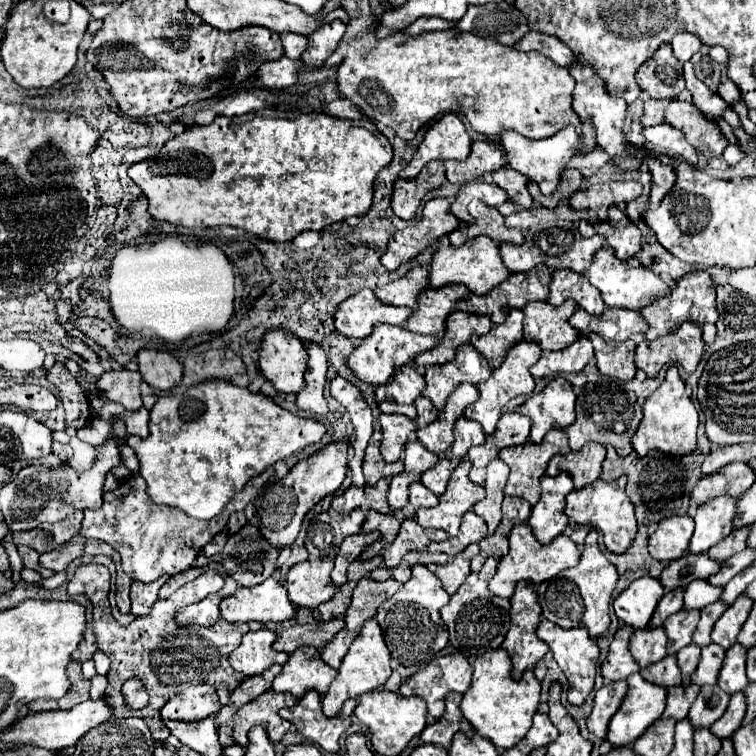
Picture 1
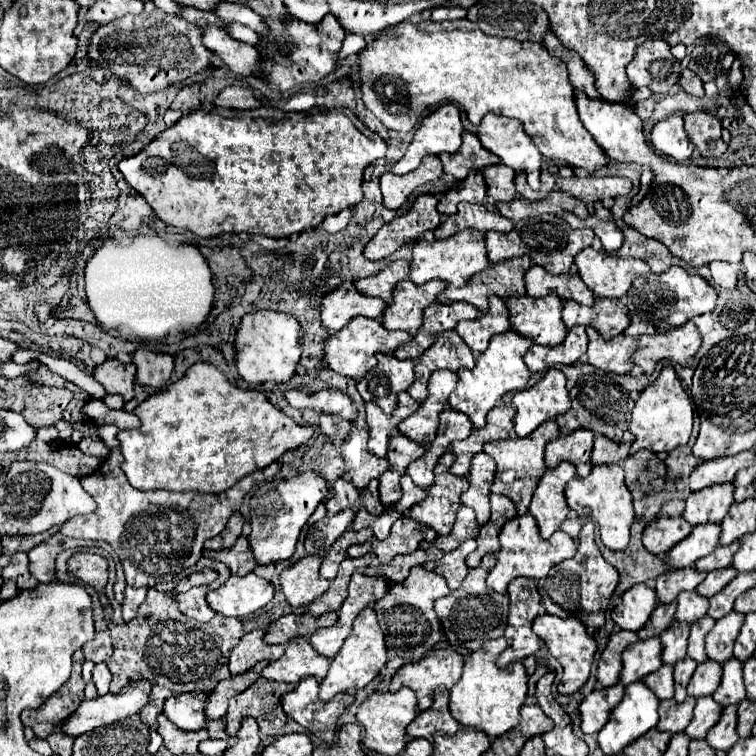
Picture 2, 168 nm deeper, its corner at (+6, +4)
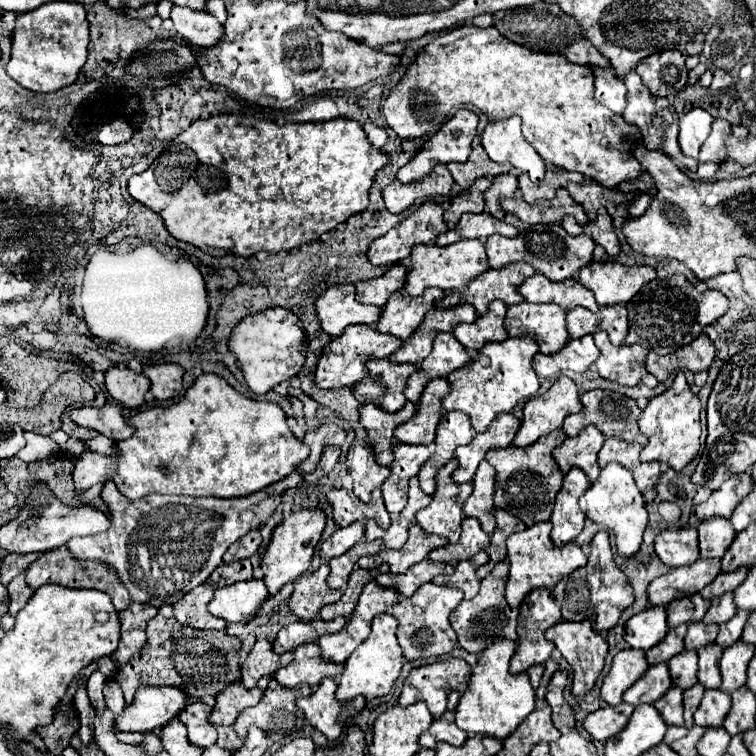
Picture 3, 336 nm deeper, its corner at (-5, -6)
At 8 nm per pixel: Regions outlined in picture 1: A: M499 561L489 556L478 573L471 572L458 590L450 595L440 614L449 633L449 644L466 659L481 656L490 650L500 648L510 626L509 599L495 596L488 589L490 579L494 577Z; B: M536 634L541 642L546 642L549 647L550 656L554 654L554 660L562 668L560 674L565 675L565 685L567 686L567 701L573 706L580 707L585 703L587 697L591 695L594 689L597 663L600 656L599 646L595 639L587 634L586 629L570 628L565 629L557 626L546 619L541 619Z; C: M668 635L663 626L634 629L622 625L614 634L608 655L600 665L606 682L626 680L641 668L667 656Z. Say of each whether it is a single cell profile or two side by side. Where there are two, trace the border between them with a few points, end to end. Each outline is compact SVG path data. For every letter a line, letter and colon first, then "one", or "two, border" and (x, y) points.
A: one
B: one
C: two, border (635, 629), (629, 638), (628, 648), (640, 668)

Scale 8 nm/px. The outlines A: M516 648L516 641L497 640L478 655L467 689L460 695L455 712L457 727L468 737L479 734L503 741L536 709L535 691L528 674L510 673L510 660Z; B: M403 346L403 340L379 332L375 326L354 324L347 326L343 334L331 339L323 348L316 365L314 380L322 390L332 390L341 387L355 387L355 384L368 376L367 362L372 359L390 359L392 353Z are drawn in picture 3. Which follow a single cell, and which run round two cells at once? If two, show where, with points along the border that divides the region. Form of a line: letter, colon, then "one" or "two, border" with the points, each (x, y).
A: one
B: one

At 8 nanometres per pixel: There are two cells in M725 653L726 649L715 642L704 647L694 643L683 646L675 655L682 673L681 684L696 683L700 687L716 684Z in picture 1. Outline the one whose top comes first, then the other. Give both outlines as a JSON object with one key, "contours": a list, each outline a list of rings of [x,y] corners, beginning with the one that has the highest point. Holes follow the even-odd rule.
{"contours":[[[[715,642],[701,647],[699,664],[691,675],[691,683],[696,683],[700,687],[716,684],[725,653],[726,649]]],[[[694,643],[683,646],[681,650],[676,653],[678,661],[678,667],[682,673],[682,685],[691,683],[691,675],[699,664],[701,655],[701,646],[697,646]]]]}

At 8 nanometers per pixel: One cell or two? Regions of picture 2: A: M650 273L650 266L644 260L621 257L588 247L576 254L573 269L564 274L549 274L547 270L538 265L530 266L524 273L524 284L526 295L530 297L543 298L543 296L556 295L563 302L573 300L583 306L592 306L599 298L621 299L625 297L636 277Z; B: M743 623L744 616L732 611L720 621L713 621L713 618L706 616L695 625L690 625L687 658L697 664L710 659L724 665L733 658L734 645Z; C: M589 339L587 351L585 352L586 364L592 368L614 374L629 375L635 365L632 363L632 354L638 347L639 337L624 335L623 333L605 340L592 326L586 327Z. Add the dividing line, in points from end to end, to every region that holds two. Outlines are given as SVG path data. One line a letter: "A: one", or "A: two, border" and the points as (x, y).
A: two, border (572, 269), (583, 283), (597, 298)
B: two, border (716, 621), (704, 638), (704, 649), (708, 658)
C: one

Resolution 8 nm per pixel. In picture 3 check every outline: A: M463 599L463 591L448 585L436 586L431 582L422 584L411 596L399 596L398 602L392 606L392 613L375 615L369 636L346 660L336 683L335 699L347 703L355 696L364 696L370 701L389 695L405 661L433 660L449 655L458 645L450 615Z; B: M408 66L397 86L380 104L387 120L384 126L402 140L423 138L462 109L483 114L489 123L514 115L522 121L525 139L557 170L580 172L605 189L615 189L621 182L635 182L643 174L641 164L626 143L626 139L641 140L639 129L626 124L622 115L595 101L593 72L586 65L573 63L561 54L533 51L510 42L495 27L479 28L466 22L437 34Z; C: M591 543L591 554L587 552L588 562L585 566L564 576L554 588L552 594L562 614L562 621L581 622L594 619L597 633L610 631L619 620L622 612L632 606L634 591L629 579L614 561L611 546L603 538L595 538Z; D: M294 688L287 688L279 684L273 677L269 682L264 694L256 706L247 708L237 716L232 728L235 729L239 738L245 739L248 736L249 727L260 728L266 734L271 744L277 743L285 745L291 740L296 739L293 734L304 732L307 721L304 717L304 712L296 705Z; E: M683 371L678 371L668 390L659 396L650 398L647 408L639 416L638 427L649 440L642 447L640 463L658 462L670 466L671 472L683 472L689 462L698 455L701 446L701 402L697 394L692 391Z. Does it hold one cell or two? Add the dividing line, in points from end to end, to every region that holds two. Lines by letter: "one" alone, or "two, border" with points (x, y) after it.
A: two, border (392, 613), (397, 621), (395, 635), (404, 661)
B: one
C: one
D: one
E: one

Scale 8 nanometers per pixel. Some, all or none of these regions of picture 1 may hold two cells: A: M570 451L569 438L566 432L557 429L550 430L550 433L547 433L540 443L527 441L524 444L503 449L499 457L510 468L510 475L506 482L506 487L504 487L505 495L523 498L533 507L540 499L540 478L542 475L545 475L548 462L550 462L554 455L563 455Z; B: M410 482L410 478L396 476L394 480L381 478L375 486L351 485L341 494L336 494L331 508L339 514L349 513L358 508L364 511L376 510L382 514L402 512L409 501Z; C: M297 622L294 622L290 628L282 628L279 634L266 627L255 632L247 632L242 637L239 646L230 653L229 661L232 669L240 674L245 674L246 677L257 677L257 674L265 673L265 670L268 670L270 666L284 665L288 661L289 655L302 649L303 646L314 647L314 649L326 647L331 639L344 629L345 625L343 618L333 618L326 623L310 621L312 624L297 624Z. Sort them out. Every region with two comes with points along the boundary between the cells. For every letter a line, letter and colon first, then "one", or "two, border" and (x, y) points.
A: one
B: two, border (389, 479), (386, 500), (393, 510)
C: two, border (278, 634), (272, 646), (278, 651), (286, 651), (289, 654)

